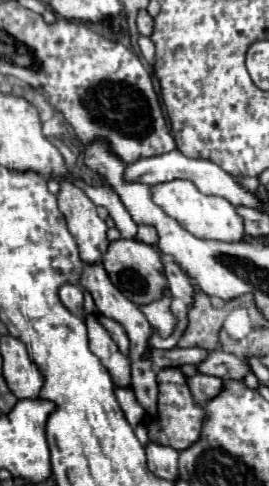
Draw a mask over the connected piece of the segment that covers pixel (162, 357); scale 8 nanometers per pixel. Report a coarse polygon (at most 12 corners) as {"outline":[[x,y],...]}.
{"outline":[[150,349],[154,369],[196,365],[206,349]]}

